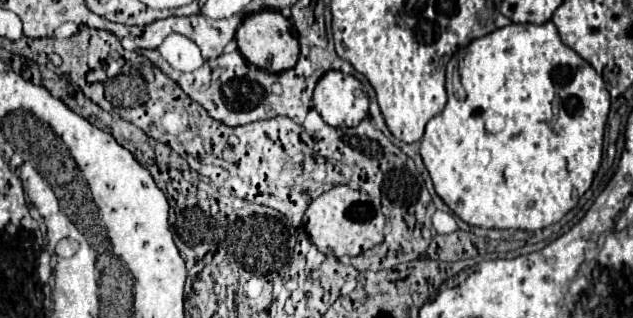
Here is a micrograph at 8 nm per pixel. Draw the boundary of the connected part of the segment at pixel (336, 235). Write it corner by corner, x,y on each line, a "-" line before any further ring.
335,185
327,193
319,195
311,201
305,211
305,231
311,243
323,253
331,257
357,257
363,251
383,243
383,225
385,215
381,207
375,207
371,201
363,201
363,195
347,185

